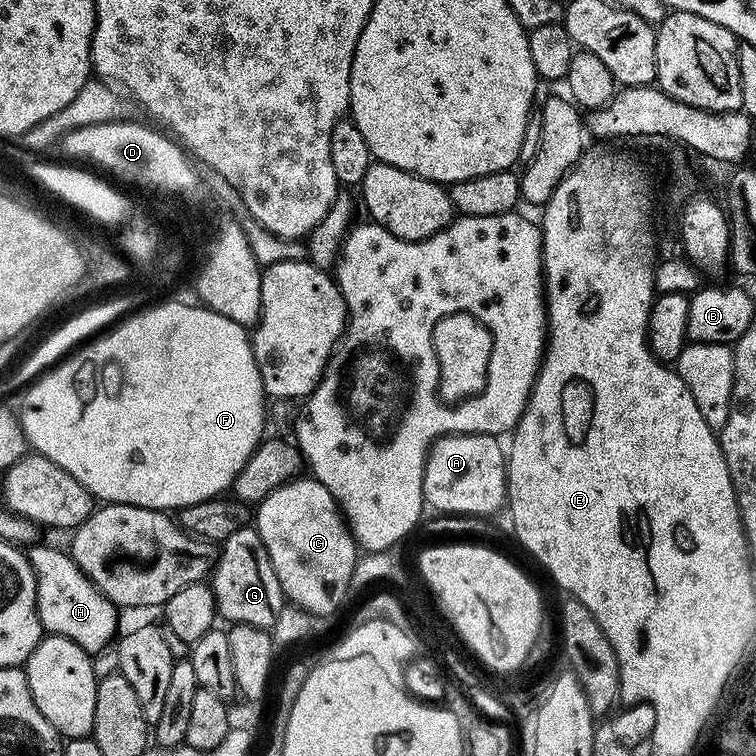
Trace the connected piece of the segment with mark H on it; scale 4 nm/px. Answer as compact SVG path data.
M37 542L27 549L26 555L36 575L36 613L40 627L53 636L65 636L89 654L97 654L116 636L118 608L96 588L67 551L59 552L45 542Z

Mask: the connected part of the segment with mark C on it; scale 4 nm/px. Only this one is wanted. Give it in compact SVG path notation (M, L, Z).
M295 478L288 481L287 484L281 485L280 488L274 489L264 500L262 500L254 512L254 527L257 534L260 536L260 540L266 546L266 550L270 554L270 562L274 566L274 570L278 574L278 582L282 586L285 597L289 601L292 600L297 609L305 612L313 613L321 618L327 618L336 607L344 600L344 595L348 590L353 587L352 575L354 574L356 562L358 559L358 545L353 538L351 531L336 503L336 499L330 494L330 490L326 490L326 486L322 486L320 481L315 478L307 478L308 480L302 480L303 478Z

